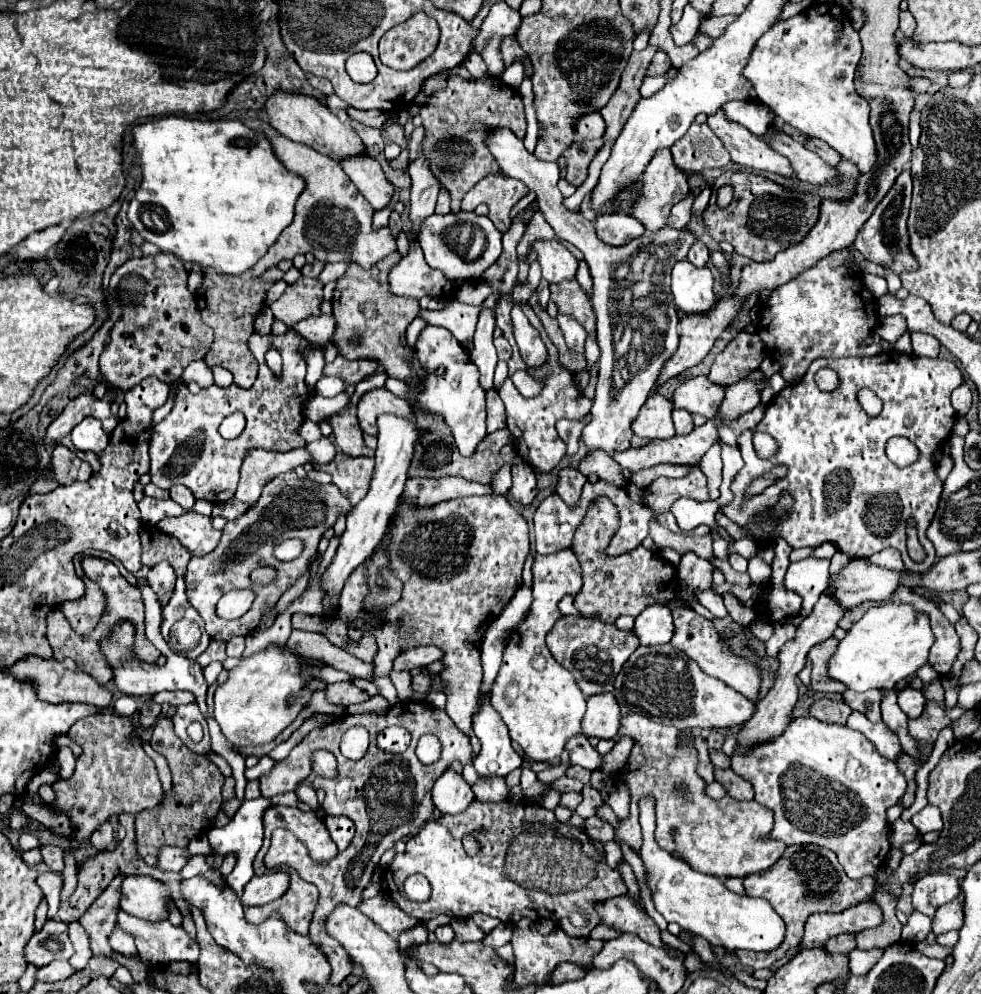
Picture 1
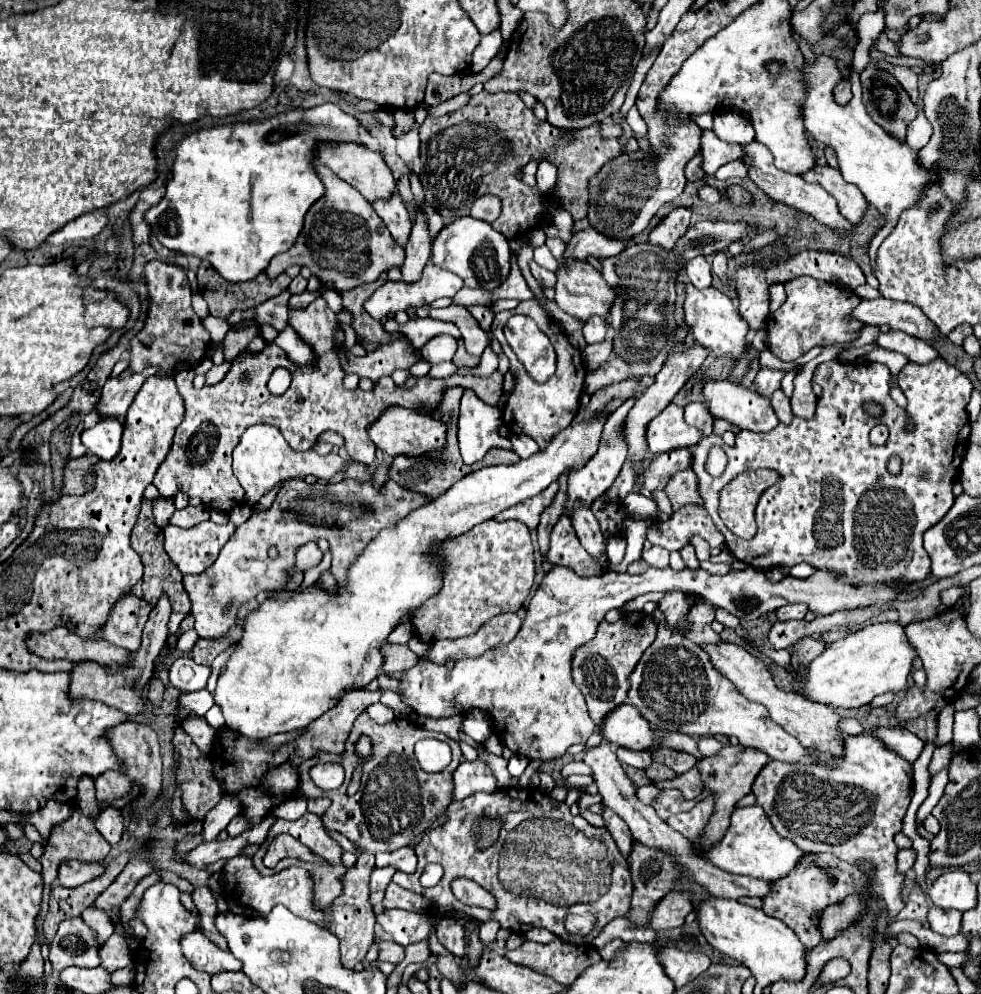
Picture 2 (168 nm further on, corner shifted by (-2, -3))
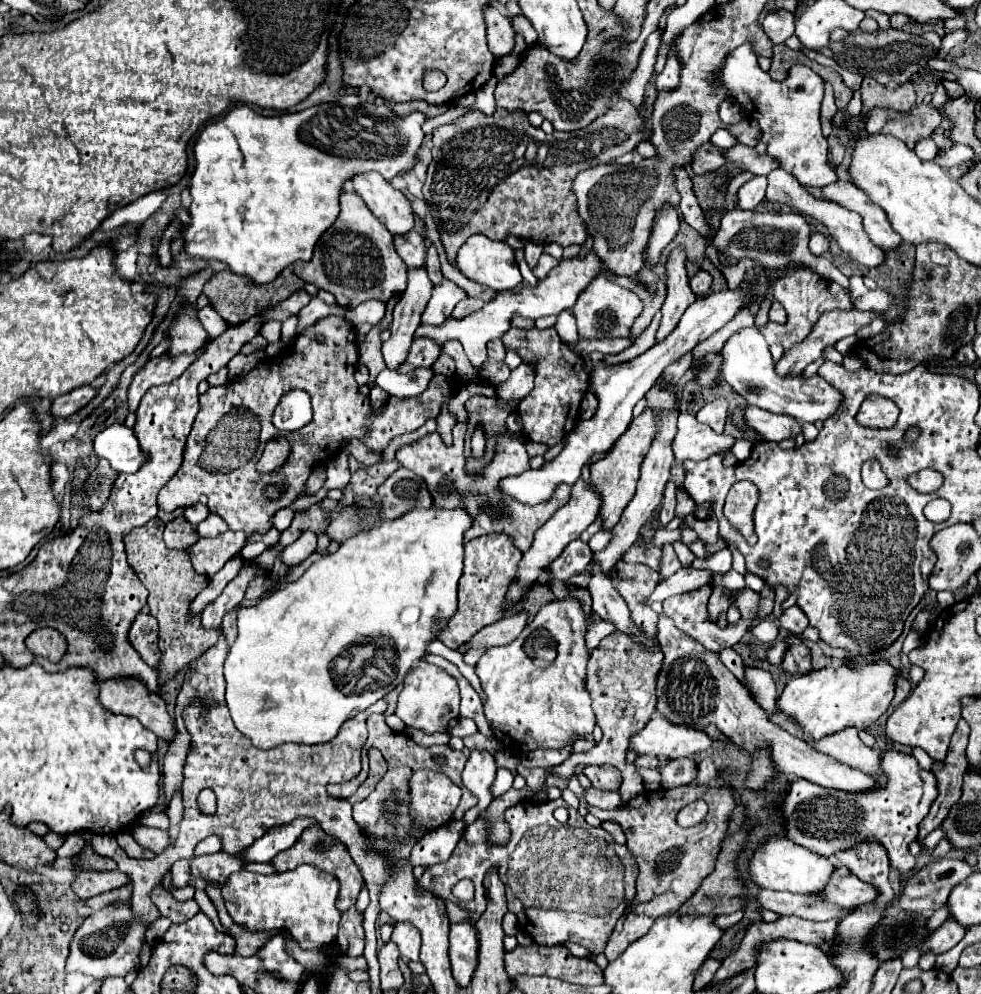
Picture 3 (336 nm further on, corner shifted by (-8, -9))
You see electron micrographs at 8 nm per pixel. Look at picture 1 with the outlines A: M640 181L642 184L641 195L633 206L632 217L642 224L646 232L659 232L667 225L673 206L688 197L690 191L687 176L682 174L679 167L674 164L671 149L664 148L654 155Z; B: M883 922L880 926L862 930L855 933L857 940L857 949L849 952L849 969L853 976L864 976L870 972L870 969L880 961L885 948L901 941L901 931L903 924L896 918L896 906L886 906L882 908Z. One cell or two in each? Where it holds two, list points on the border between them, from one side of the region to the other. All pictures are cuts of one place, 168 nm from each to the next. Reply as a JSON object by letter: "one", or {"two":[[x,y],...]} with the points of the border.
{"A":"one","B":{"two":[[856,949],[872,949],[874,947],[883,949]]}}

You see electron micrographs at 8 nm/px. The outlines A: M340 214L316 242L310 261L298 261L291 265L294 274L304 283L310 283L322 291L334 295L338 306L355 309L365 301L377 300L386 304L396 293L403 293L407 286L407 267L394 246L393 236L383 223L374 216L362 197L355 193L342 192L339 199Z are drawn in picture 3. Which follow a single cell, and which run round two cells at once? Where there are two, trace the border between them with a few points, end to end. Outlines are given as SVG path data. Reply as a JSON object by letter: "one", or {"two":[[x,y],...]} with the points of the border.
{"A":"one"}

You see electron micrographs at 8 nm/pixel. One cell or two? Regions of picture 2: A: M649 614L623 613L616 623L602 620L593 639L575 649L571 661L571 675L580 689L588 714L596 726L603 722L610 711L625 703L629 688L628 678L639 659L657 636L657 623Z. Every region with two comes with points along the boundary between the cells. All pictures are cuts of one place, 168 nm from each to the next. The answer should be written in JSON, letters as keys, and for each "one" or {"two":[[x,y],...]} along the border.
{"A":"one"}

